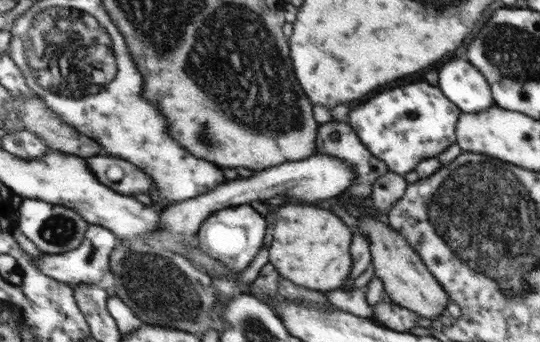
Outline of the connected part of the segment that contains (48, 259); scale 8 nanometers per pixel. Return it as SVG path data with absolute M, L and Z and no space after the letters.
M90 224L83 243L73 251L60 254L42 253L42 256L35 258L38 269L63 283L77 285L88 283L93 285L99 283L107 273L111 272L111 257L114 249L120 243L120 238L116 233L102 225Z

